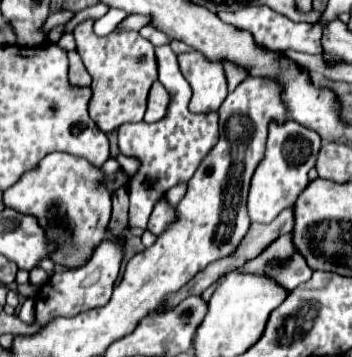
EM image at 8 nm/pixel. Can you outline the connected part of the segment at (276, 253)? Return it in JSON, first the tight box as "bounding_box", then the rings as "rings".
{"bounding_box":[238,234,312,292],"rings":[[[292,234],[276,238],[262,250],[262,254],[244,262],[238,272],[270,278],[288,292],[312,276],[312,268],[306,264],[306,258],[296,250]]]}

